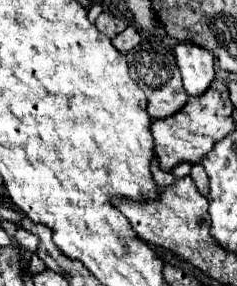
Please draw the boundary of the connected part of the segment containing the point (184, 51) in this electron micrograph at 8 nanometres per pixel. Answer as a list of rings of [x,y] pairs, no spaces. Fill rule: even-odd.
[[[177,43],[173,55],[177,59],[177,67],[181,71],[187,95],[201,95],[209,87],[211,79],[215,79],[211,51],[205,51],[195,43]]]

